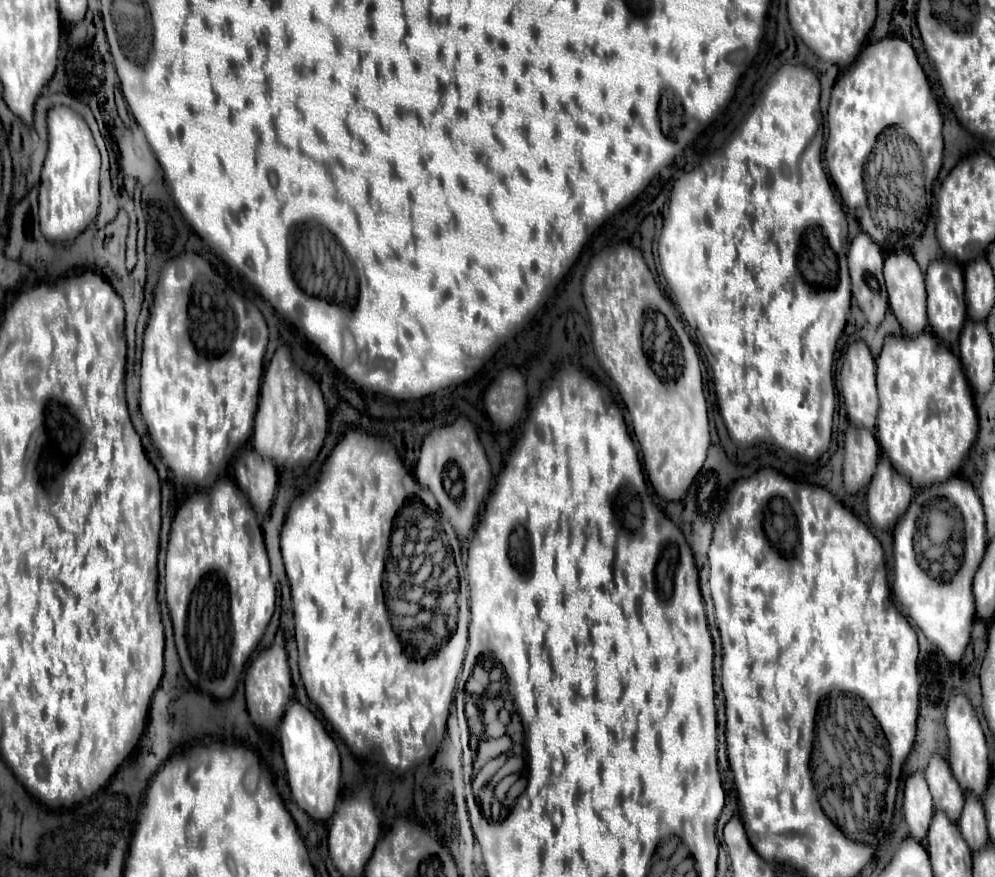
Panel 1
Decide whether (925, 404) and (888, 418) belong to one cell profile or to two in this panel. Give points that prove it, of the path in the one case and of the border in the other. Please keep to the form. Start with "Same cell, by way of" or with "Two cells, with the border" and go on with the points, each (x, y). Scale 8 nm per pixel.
Same cell, by way of (892, 411)

